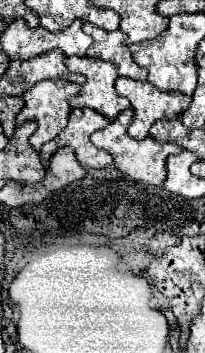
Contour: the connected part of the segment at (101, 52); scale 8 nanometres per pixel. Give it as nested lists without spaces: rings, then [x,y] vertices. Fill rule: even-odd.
[[[85,22],[83,32],[93,38],[93,44],[87,50],[89,58],[113,62],[119,70],[119,76],[127,76],[127,78],[133,78],[133,80],[147,80],[147,70],[141,68],[133,60],[129,48],[125,44],[127,36],[123,36],[121,30],[107,32],[107,30],[101,30],[99,26],[91,24],[91,22]]]

